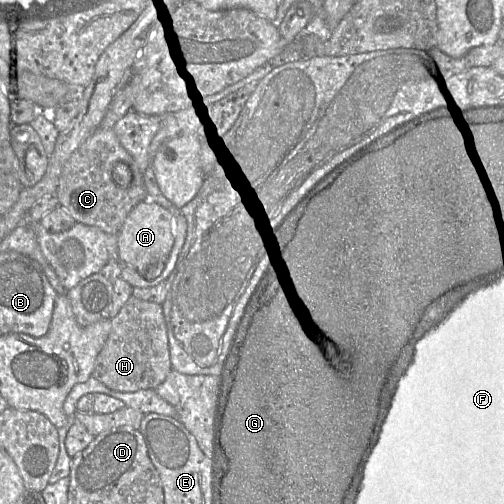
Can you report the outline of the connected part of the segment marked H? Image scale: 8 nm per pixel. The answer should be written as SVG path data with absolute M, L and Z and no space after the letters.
M131 296L119 313L111 318L111 330L98 354L92 376L108 388L120 392L156 389L171 372L167 327L162 304L139 300Z

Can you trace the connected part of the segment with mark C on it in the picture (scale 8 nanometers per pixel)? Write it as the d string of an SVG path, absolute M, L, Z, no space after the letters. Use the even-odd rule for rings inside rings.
M103 127L96 129L64 164L55 196L58 205L64 208L77 223L97 227L109 234L118 234L134 206L148 199L144 173L122 146L114 130ZM120 161L126 163L132 171L132 180L127 187L119 187L112 178L113 166Z

